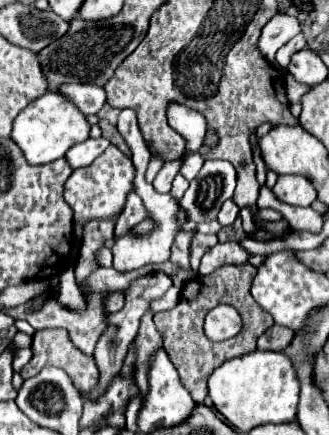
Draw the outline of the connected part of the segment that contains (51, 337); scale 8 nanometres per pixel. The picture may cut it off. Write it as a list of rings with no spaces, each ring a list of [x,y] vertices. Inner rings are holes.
[[[57,328],[57,330],[35,332],[31,350],[33,350],[33,358],[21,370],[23,380],[35,376],[45,366],[57,366],[69,374],[77,390],[89,392],[95,388],[99,380],[99,370],[95,366],[93,356],[87,356],[81,350],[77,350],[71,344],[69,334],[65,334],[65,330]]]

